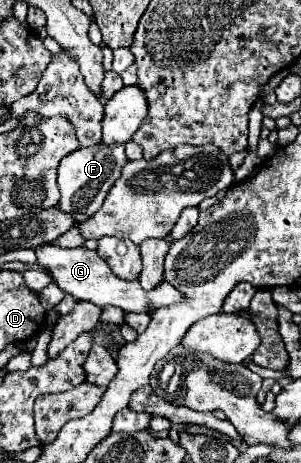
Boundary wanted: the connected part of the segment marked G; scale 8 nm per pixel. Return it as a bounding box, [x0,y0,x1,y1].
[35,245,183,313]

